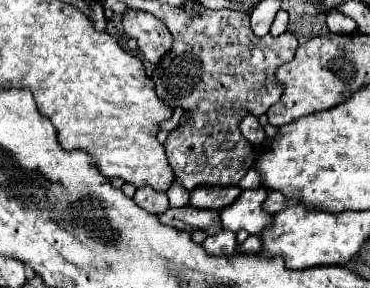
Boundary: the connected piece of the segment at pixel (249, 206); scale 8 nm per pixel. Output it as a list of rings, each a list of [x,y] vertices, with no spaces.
[[[264,186],[256,190],[244,190],[232,206],[226,206],[220,212],[224,228],[232,232],[246,230],[250,234],[262,234],[266,228],[270,228],[274,222],[274,216],[262,208],[266,196],[268,196],[268,190]]]

